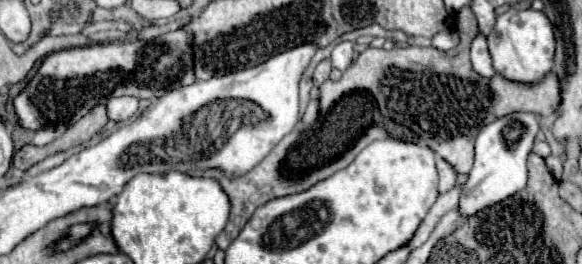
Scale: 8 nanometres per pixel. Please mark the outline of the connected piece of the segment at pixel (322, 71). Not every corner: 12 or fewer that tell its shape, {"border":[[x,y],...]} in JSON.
{"border":[[320,61],[314,71],[314,85],[322,85],[330,75],[330,61]]}

